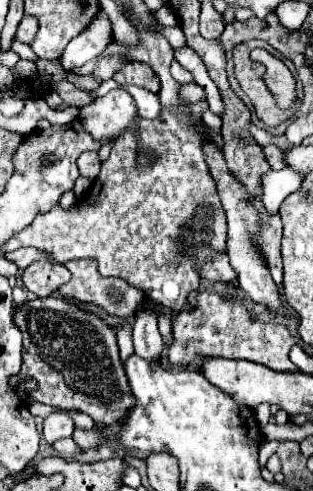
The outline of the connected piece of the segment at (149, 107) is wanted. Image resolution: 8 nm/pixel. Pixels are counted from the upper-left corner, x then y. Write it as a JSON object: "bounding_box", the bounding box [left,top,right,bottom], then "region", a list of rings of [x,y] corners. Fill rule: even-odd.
{"bounding_box":[126,86,162,120],"region":[[[130,86],[130,88],[126,88],[126,90],[128,90],[128,92],[132,94],[132,98],[136,100],[136,104],[138,104],[138,112],[140,112],[142,118],[146,118],[146,120],[154,120],[154,118],[160,114],[162,106],[160,106],[156,94],[146,92],[144,88],[138,88],[138,86]]]}

